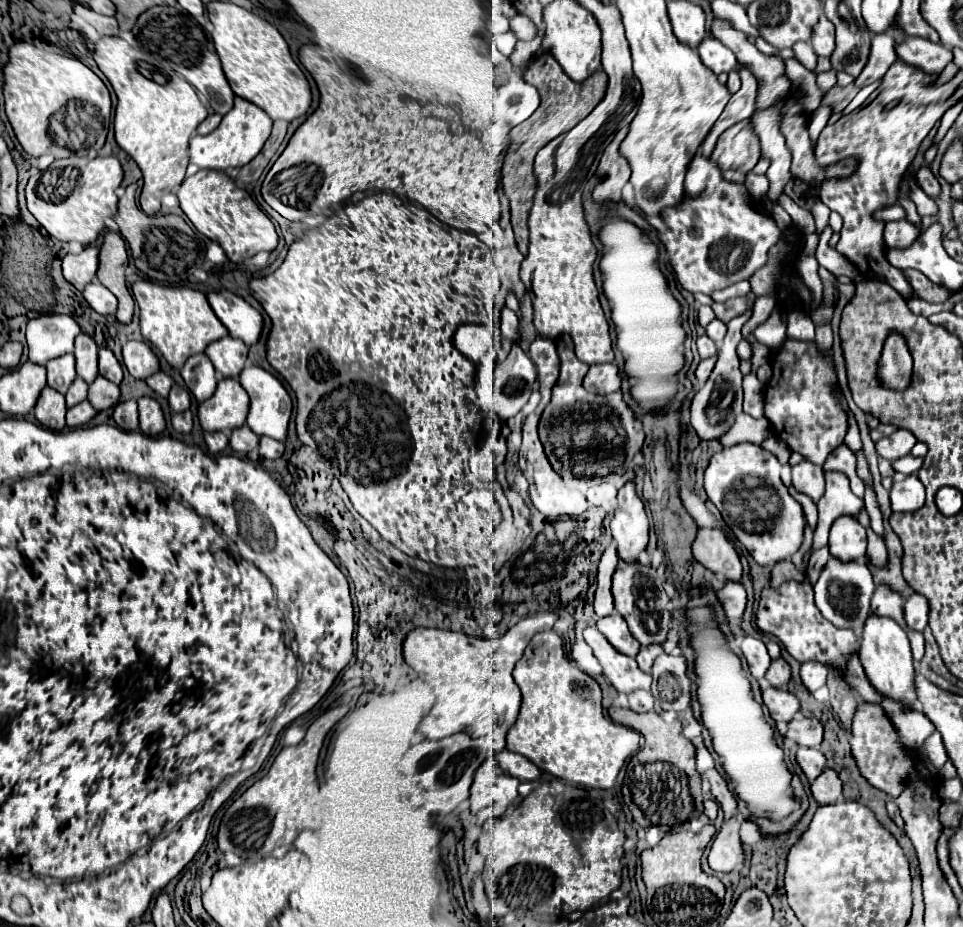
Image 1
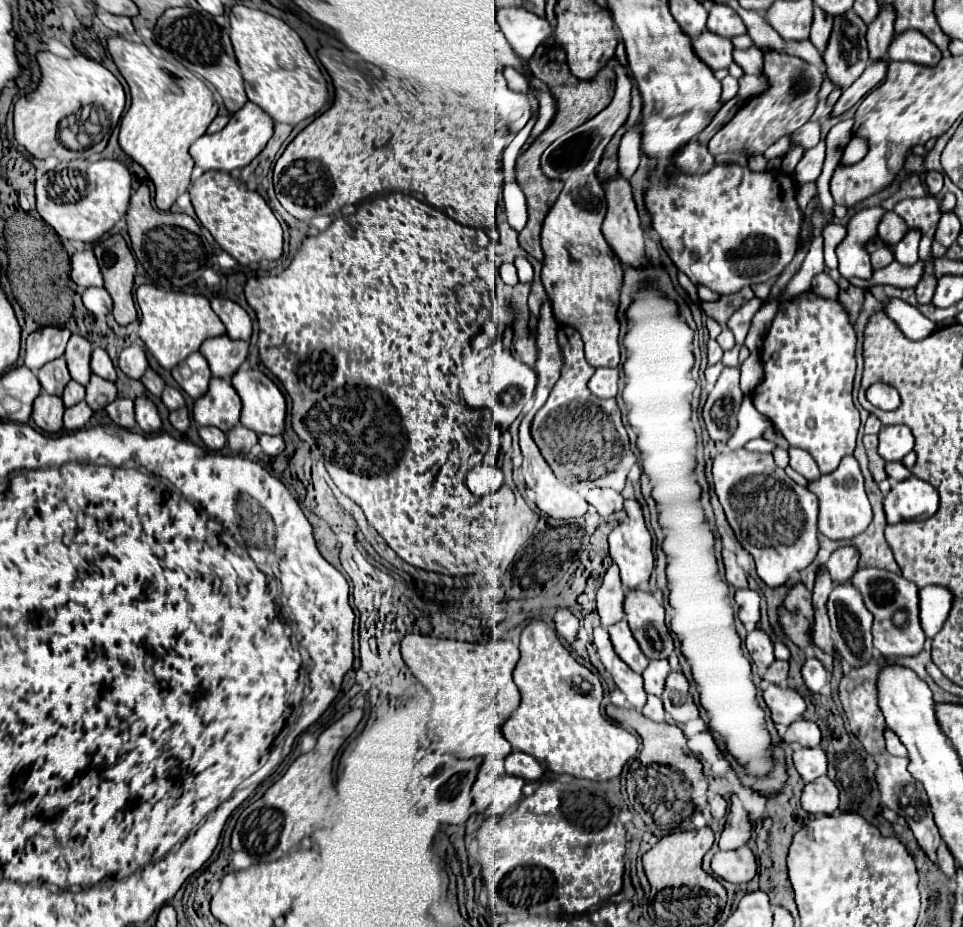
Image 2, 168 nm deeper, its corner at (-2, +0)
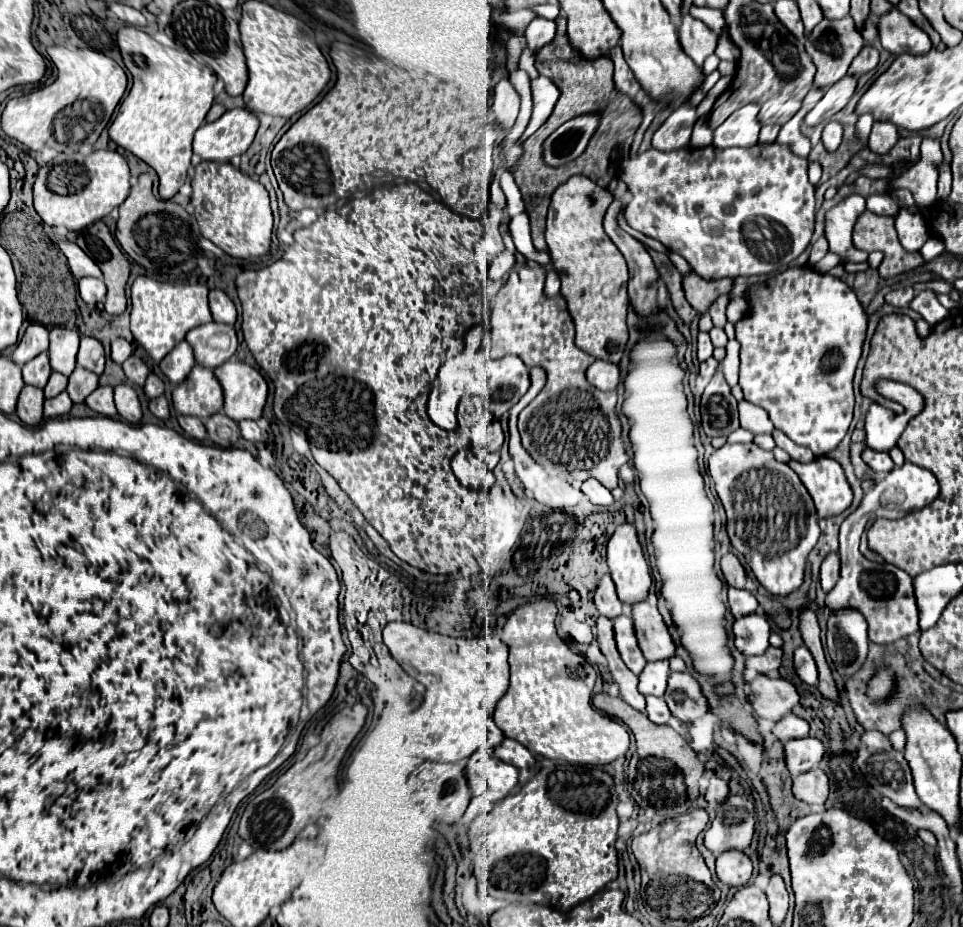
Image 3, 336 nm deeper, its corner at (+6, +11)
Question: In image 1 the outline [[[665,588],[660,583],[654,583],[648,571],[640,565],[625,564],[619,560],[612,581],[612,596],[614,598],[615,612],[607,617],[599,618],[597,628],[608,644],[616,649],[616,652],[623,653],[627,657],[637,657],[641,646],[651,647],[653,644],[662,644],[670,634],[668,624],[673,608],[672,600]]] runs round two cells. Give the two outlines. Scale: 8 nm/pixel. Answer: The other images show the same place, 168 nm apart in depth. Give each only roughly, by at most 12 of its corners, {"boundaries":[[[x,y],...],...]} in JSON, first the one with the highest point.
{"boundaries":[[[619,560],[615,612],[641,646],[670,634],[672,600],[640,565]],[[618,612],[599,618],[597,628],[608,644],[637,657],[641,643]]]}

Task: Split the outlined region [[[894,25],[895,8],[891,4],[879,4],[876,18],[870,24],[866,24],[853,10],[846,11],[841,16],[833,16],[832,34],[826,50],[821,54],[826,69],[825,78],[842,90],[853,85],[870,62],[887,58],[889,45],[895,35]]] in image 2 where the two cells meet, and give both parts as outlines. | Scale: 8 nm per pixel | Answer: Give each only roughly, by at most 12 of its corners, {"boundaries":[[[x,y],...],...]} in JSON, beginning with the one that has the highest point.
{"boundaries":[[[879,4],[867,24],[870,61],[887,58],[895,8]],[[833,16],[825,78],[846,90],[870,61],[867,24]]]}

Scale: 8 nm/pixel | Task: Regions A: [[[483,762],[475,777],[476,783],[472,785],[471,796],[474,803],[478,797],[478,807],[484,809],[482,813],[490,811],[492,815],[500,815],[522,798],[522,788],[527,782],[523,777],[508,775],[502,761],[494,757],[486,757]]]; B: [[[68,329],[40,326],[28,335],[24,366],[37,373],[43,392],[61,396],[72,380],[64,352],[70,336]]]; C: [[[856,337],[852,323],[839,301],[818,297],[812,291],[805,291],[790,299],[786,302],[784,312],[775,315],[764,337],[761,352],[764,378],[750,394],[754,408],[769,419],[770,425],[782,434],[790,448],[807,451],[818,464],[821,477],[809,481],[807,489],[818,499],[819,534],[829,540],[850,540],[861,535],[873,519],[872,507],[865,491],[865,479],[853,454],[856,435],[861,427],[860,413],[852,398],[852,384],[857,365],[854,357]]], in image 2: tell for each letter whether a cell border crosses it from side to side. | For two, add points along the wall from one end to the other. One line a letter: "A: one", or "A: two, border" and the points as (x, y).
A: one
B: two, border (63, 356), (49, 360), (36, 372)
C: two, border (853, 454), (845, 456), (834, 470), (821, 474)

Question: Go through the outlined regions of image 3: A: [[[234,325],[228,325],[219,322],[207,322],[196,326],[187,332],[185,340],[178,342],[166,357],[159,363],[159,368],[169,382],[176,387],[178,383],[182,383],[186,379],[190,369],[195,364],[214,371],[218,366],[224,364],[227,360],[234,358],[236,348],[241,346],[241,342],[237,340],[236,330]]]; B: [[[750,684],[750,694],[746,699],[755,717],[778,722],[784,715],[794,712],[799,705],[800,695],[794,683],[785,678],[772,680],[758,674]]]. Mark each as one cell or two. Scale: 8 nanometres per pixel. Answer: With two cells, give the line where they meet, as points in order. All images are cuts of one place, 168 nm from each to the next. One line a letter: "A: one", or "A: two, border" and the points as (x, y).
A: two, border (185, 338), (185, 341), (193, 351), (196, 363)
B: one

